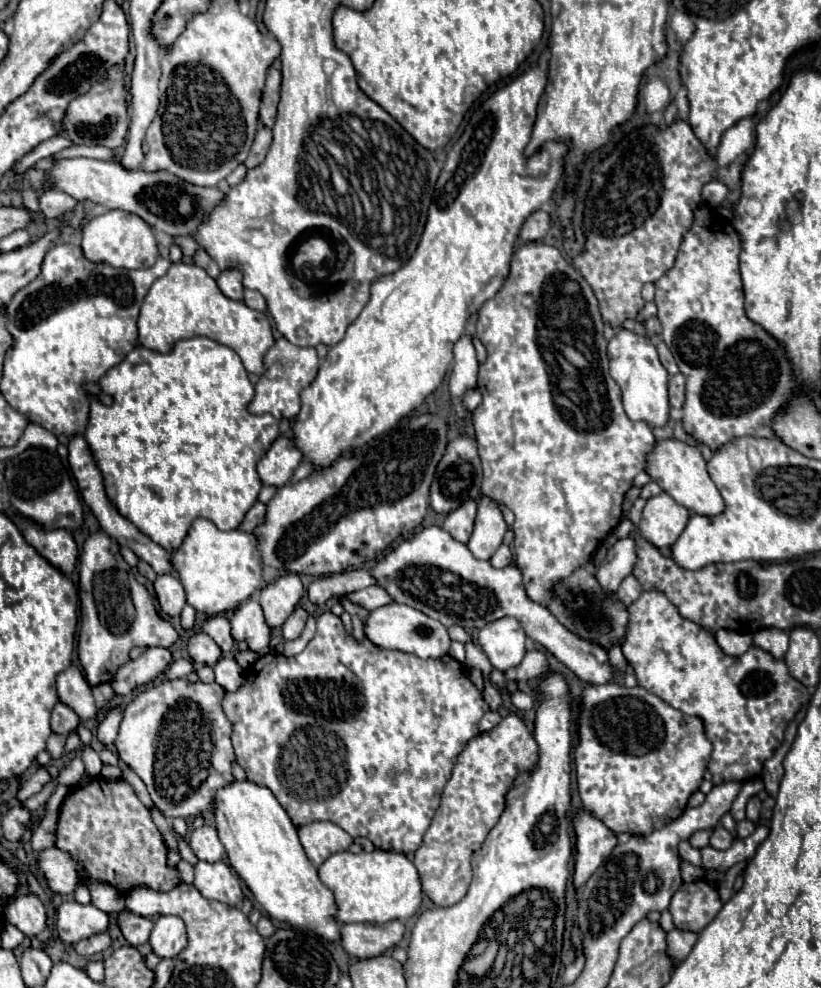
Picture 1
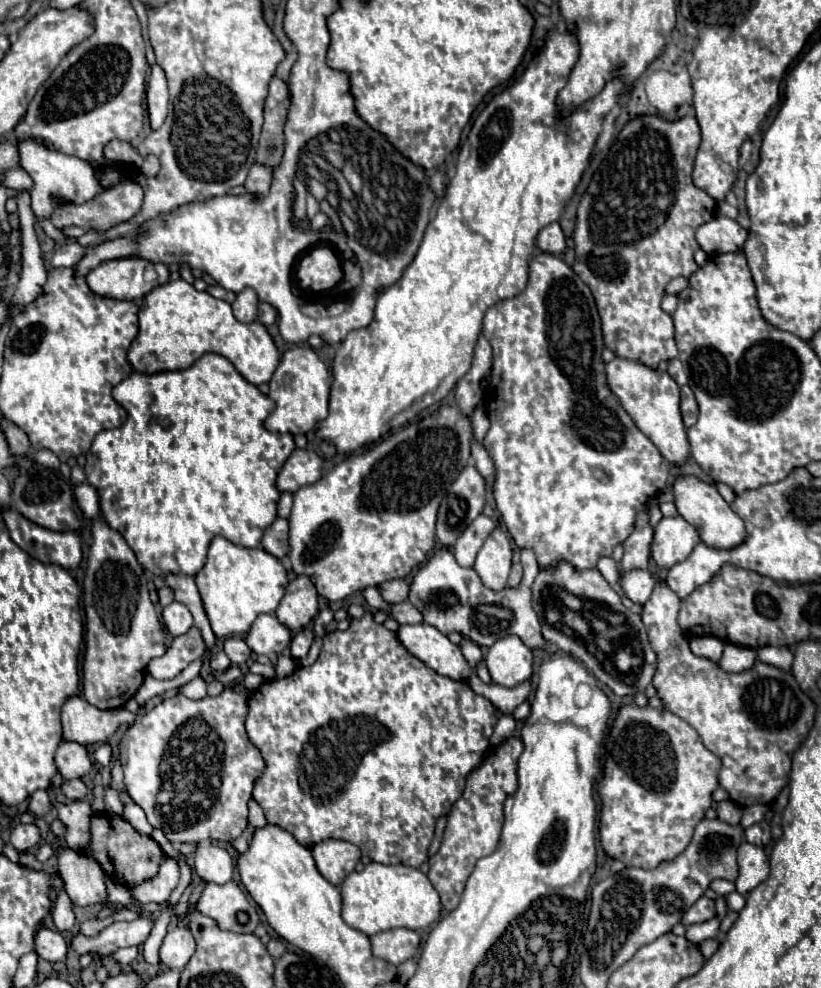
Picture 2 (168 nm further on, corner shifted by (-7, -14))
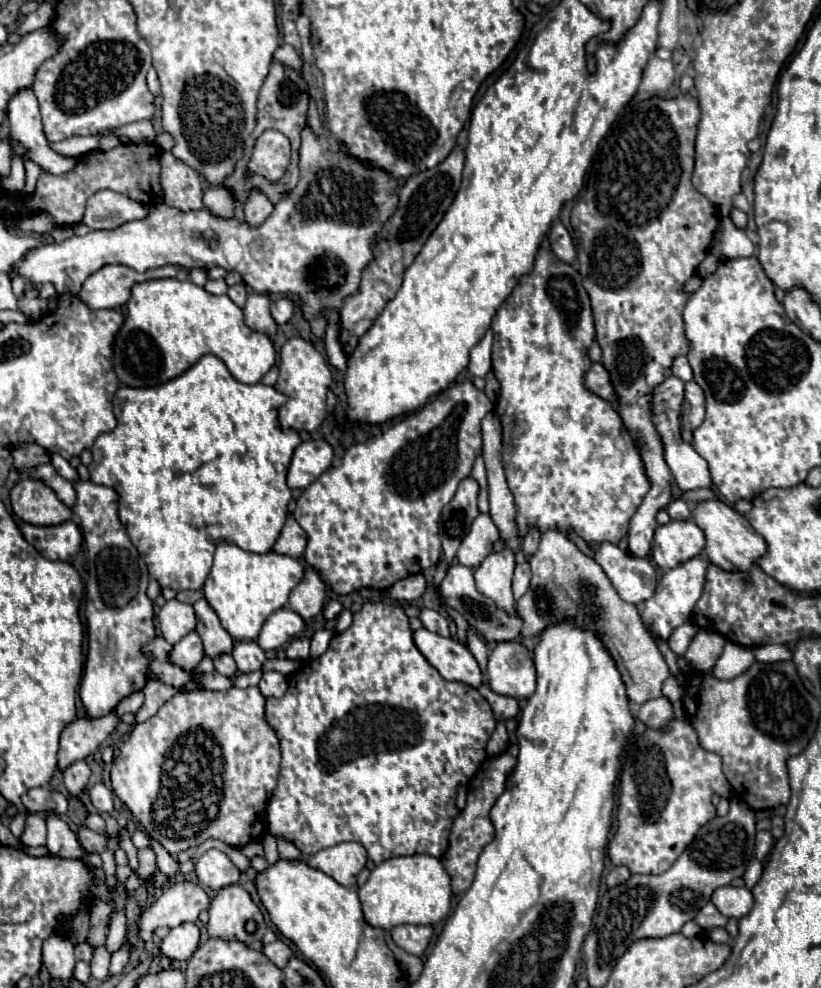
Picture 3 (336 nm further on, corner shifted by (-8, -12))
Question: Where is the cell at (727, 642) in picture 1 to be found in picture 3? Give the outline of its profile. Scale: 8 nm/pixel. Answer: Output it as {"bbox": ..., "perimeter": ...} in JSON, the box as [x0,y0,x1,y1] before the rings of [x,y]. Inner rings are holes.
{"bbox":[712,643,754,679],"perimeter":[[[726,643],[720,659],[716,661],[712,675],[718,679],[734,679],[742,675],[750,665],[754,663],[754,653],[752,649],[746,649],[742,645]]]}

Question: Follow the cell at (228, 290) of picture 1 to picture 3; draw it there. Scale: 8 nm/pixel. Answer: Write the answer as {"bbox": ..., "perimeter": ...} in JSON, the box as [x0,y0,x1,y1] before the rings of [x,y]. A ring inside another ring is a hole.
{"bbox":[242,293,276,337],"perimeter":[[[250,293],[242,311],[244,311],[244,321],[248,327],[260,333],[266,333],[270,337],[276,333],[276,323],[270,315],[270,299],[266,295]]]}

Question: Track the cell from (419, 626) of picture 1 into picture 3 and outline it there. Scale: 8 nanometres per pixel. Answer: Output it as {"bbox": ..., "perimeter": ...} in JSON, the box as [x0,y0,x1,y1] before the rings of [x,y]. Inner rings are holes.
{"bbox":[414,629,482,687],"perimeter":[[[418,629],[414,631],[414,643],[444,679],[460,681],[472,687],[478,687],[482,683],[482,673],[474,655],[460,641],[442,637],[428,629]]]}

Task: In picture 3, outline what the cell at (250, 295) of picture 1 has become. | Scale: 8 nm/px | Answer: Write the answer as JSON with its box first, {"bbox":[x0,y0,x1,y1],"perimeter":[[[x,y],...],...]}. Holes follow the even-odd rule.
{"bbox":[270,297,294,325],"perimeter":[[[280,297],[280,299],[272,301],[270,311],[272,311],[274,321],[276,321],[278,325],[282,325],[282,323],[286,323],[286,321],[292,317],[292,313],[294,313],[294,303],[292,303],[288,297]]]}

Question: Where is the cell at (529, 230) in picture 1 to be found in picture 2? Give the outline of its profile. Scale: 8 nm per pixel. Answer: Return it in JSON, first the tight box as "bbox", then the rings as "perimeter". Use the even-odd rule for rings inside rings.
{"bbox":[537,223,565,255],"perimeter":[[[549,223],[547,227],[543,227],[539,231],[539,237],[537,237],[537,245],[541,251],[545,253],[553,253],[553,255],[561,255],[565,251],[565,235],[559,227],[559,223]]]}

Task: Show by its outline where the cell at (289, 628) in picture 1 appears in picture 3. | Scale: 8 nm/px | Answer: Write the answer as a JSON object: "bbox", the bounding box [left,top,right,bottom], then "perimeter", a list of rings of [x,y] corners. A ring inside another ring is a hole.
{"bbox":[286,637,310,659],"perimeter":[[[298,637],[294,639],[288,649],[286,649],[288,659],[310,659],[310,639],[308,637]]]}

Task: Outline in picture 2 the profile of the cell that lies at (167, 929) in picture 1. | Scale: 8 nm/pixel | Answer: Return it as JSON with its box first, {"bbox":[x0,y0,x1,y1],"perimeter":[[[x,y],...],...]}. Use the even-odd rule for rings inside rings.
{"bbox":[161,927,195,969],"perimeter":[[[171,927],[161,945],[161,963],[169,969],[183,969],[195,953],[195,939],[187,927]]]}

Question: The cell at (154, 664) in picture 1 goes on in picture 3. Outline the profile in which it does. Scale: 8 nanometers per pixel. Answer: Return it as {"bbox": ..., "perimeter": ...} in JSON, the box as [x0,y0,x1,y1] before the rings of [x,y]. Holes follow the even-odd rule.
{"bbox":[168,631,204,671],"perimeter":[[[196,631],[188,633],[182,641],[174,643],[172,645],[172,651],[168,655],[170,663],[184,669],[184,671],[192,671],[204,657],[204,651],[202,651],[202,641],[198,637]]]}

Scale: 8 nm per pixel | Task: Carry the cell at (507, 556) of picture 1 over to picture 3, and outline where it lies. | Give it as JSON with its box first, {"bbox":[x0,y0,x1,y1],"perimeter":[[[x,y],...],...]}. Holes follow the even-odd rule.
{"bbox":[512,563,530,601],"perimeter":[[[518,563],[516,571],[514,571],[514,581],[512,581],[512,591],[514,591],[516,601],[526,593],[528,585],[530,585],[530,565]]]}

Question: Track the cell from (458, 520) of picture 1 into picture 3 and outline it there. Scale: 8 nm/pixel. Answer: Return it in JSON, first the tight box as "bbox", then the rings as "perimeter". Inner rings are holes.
{"bbox":[456,513,500,569],"perimeter":[[[480,513],[474,519],[470,533],[466,535],[466,539],[458,549],[458,555],[456,555],[458,561],[466,567],[476,569],[482,563],[482,559],[492,551],[492,545],[498,541],[498,537],[500,537],[500,531],[494,525],[492,517]]]}

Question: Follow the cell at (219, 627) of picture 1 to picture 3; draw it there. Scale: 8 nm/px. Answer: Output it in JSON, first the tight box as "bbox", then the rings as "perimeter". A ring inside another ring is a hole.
{"bbox":[232,641,266,673],"perimeter":[[[236,641],[232,657],[240,673],[250,673],[250,671],[260,669],[260,665],[266,659],[266,653],[258,647],[256,641]]]}

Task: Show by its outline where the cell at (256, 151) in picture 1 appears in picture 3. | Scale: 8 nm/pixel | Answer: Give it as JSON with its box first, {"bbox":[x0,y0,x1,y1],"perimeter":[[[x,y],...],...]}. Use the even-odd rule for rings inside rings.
{"bbox":[244,189,274,227],"perimeter":[[[250,189],[246,203],[244,203],[244,219],[248,221],[248,225],[256,227],[270,215],[272,207],[274,205],[270,203],[270,199],[260,189]]]}

